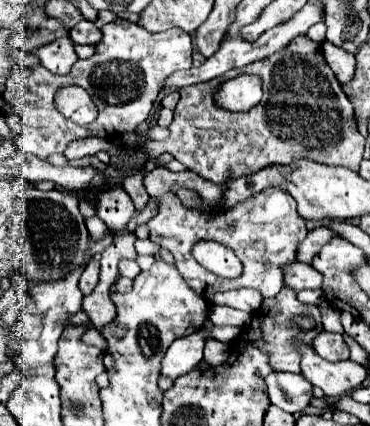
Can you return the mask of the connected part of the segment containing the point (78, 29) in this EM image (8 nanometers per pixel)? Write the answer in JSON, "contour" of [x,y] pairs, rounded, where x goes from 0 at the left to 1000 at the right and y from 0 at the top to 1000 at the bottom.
{"contour":[[[219,49],[208,54],[192,77],[186,77],[192,96],[197,101],[219,101],[219,106],[257,106],[268,92],[273,92],[273,73],[257,63],[257,54],[246,49]]]}

